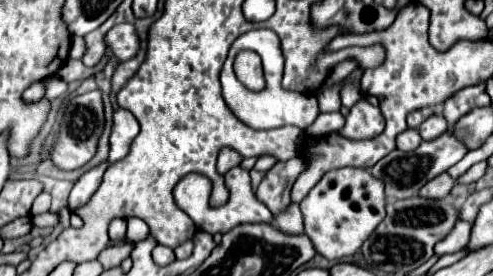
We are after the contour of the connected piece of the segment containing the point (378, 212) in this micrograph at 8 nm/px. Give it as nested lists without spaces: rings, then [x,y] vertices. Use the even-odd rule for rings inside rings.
[[[347,166],[331,170],[301,202],[305,234],[311,238],[315,250],[327,260],[351,256],[385,218],[385,204],[385,184],[383,180],[375,178],[367,168]]]

